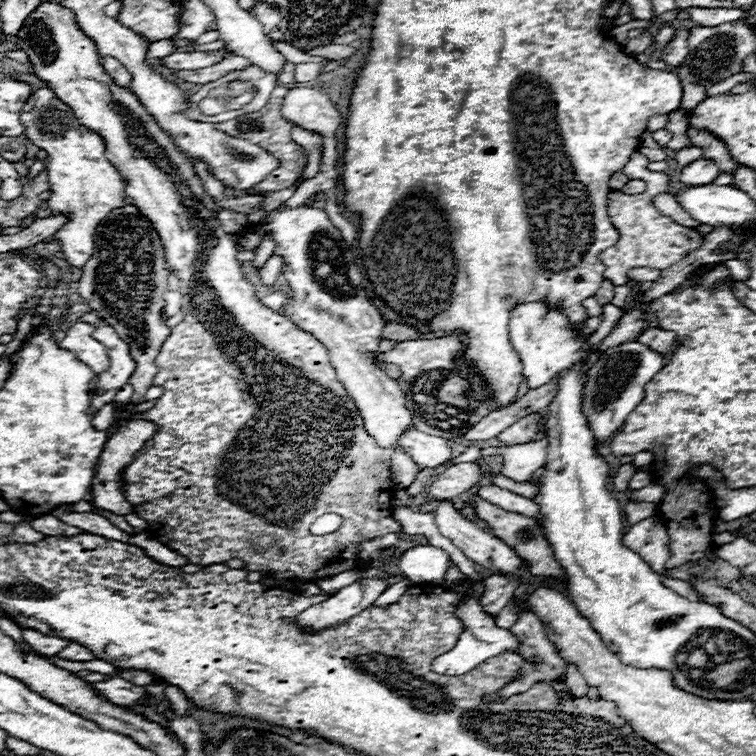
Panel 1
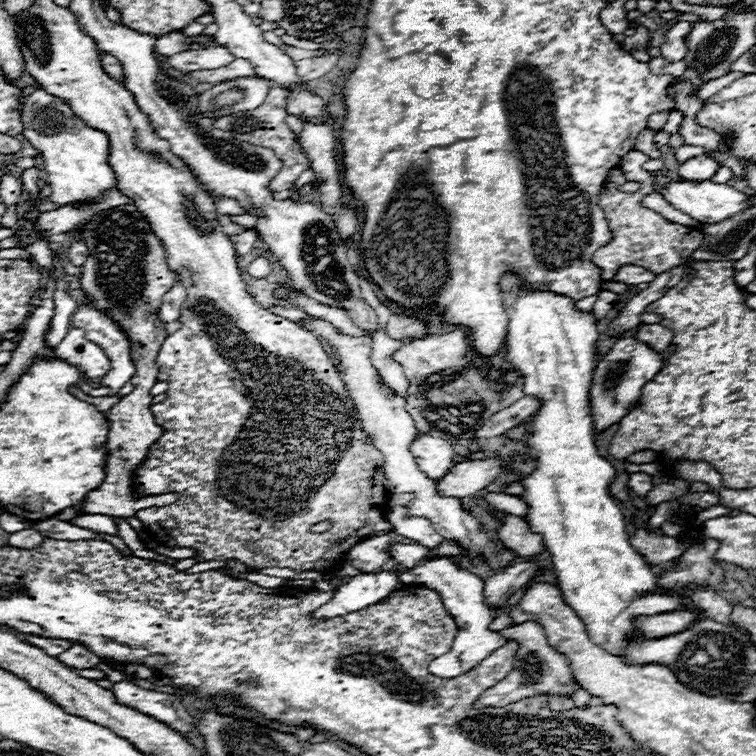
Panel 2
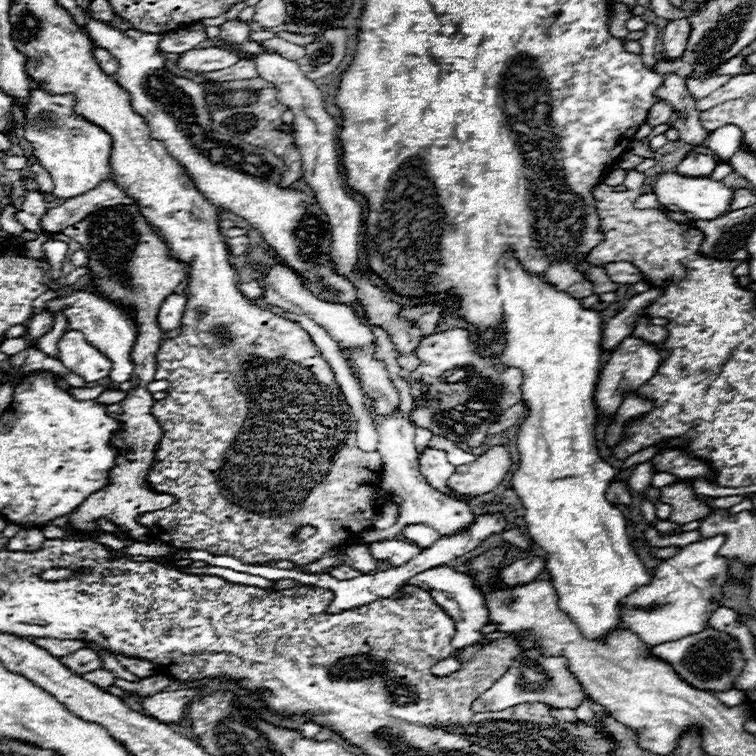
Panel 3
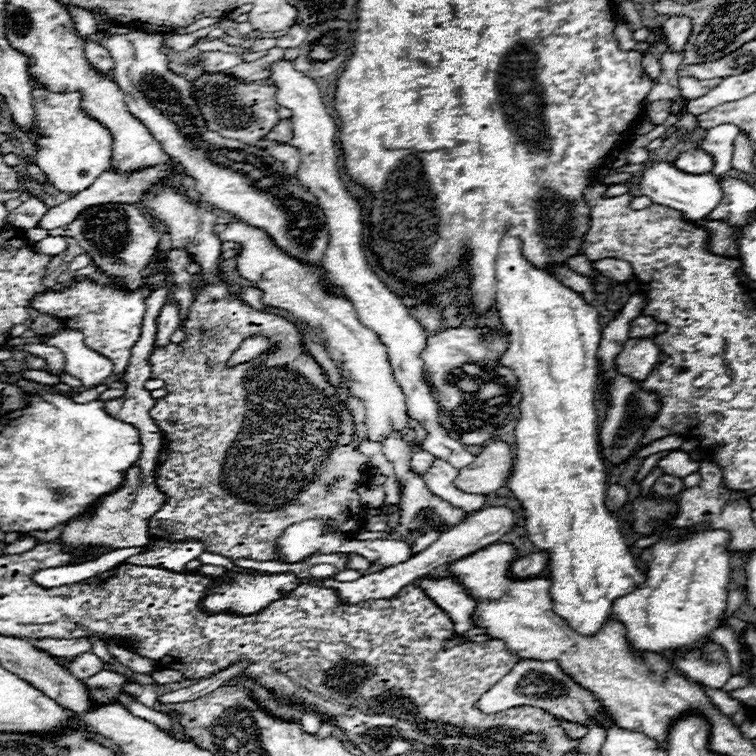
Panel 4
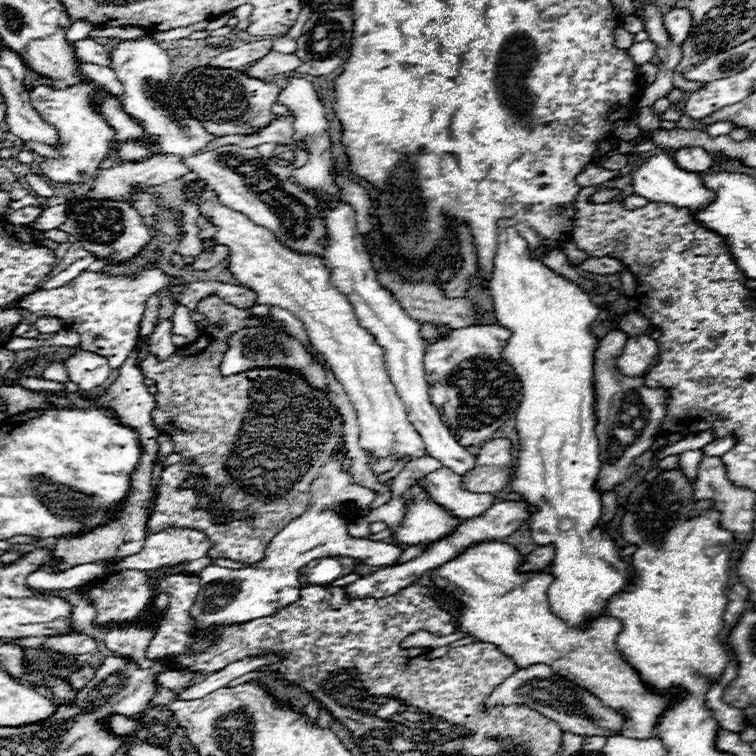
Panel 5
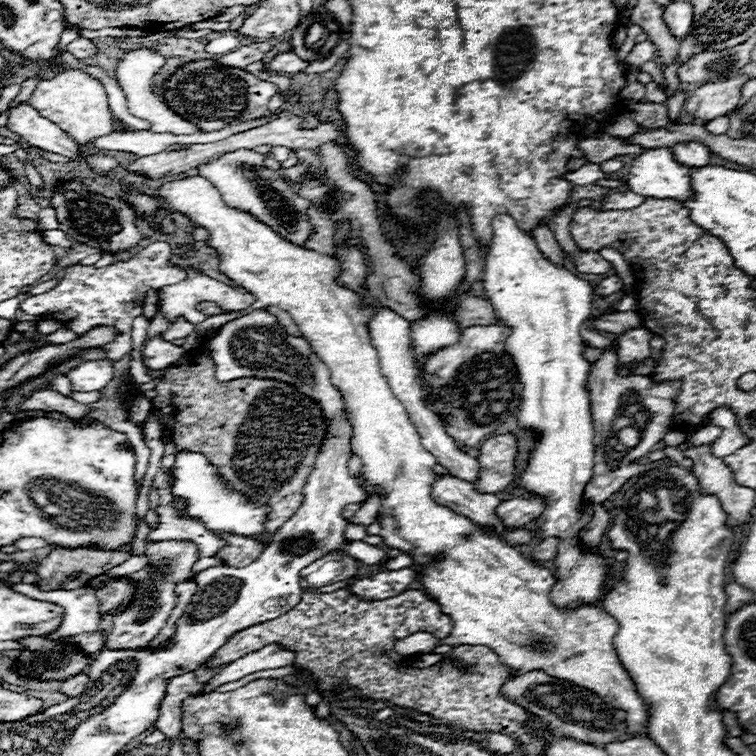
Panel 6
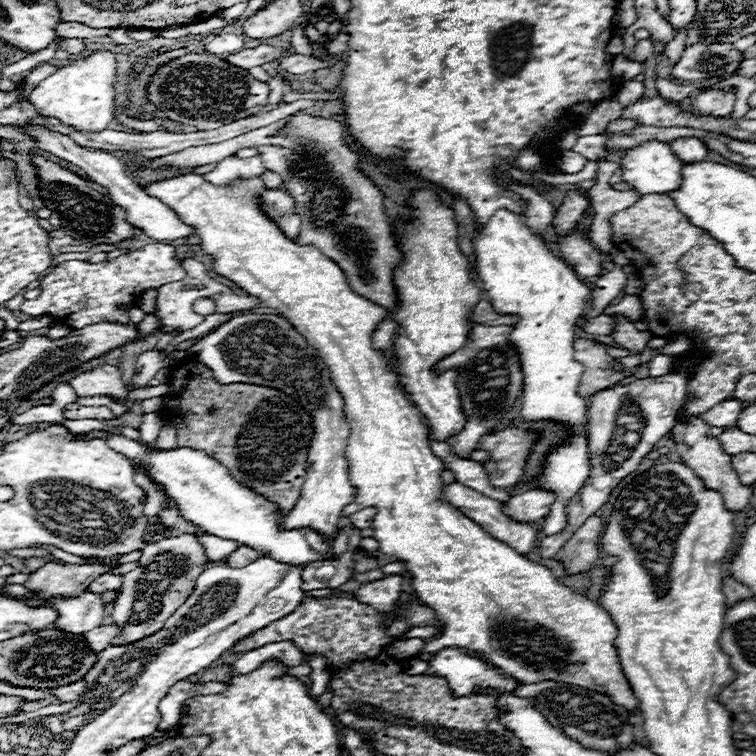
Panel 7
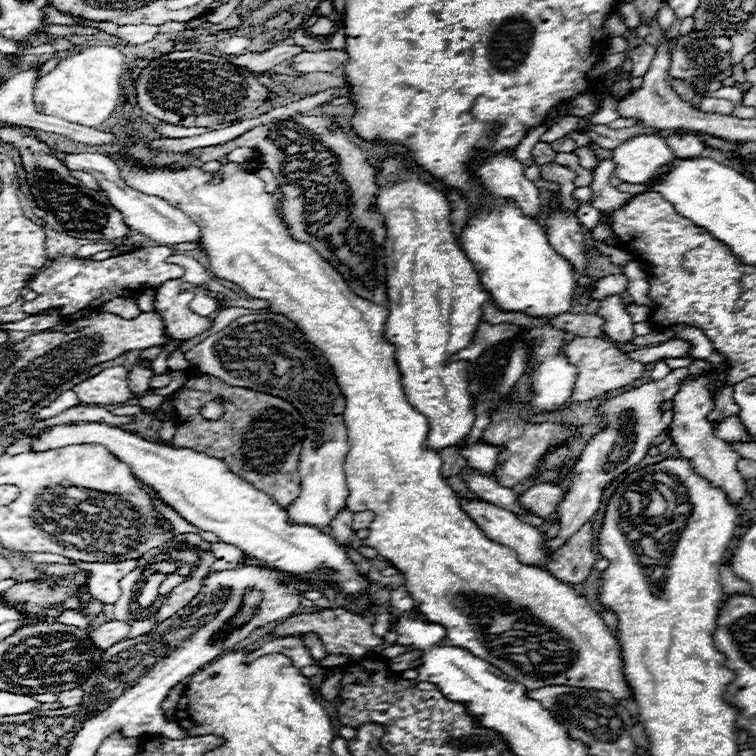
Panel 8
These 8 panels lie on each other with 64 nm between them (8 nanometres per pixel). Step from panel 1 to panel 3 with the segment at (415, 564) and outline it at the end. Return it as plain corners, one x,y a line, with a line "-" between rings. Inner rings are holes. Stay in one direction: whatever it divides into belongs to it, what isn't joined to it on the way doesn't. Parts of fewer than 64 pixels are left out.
402,540
374,542
370,550
372,550
374,558
386,560
386,562
390,562
392,566
406,564
408,560
412,560
414,556
418,556
418,554
422,552
420,546
416,546
416,544
408,544
408,542
402,542
-
446,564
434,566
430,570
424,570
420,574
414,576
414,586
420,586
428,592
432,592
434,600
452,616
452,620
456,622
456,634
452,638
452,648
454,650
462,650
466,646
476,646
482,644
486,646
490,640
484,638
484,634
480,632
490,620
488,620
488,608
484,606
484,596
480,592
480,588
474,584
472,576
466,572
458,572
-
450,656
450,658
440,660
438,664
434,664
430,672
432,672
432,674
436,674
436,676
448,676
448,674
458,672
460,668
462,668
462,662
460,662
456,656

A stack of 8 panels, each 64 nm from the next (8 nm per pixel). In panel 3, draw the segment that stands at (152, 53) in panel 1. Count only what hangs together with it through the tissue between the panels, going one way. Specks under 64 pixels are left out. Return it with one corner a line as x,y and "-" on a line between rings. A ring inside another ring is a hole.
176,30
176,32
168,32
162,36
160,40
160,50
166,54
180,54
186,50
192,50
196,46
200,46
206,38
204,30
196,30
196,32
188,32
188,30

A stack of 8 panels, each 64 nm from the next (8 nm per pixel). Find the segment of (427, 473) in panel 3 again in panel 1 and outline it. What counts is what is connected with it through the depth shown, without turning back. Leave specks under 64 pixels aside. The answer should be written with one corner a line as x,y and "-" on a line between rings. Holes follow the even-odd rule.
410,426
398,438
398,444
408,452
410,458
414,458
414,462
420,468
438,466
438,464
442,464
442,462
452,458
452,450
446,444
446,440
442,440
438,436
430,436
426,432
420,432
414,426

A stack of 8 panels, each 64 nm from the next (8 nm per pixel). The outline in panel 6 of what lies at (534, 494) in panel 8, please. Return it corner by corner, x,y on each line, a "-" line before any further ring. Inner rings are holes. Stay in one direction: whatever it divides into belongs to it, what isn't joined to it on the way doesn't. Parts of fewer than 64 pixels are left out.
534,496
504,500
496,506
496,516
502,520
506,530
522,528
528,522
536,520
536,516
540,516
542,512
544,512
544,500

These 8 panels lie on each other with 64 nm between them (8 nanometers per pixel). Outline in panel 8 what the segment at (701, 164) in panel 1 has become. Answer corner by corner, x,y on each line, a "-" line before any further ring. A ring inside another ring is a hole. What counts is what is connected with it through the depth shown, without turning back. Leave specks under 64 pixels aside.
676,134
666,140
666,144
672,148
676,158
700,158
706,144
698,140
694,134

